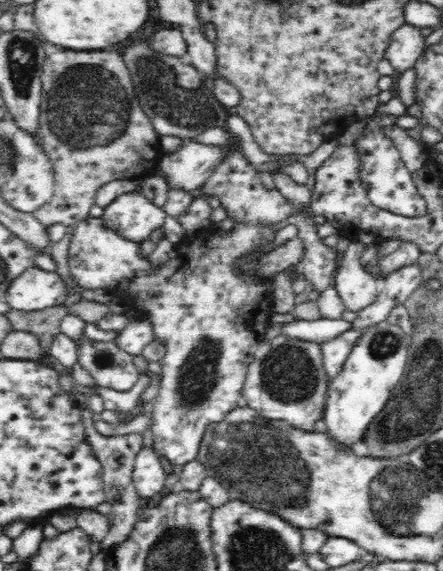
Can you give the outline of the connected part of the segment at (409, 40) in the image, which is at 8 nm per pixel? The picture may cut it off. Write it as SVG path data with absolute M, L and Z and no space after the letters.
M405 23L393 30L384 56L395 71L404 73L425 58L423 53L424 39L419 28Z

